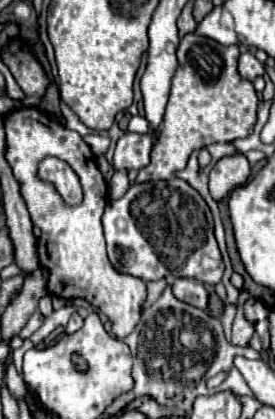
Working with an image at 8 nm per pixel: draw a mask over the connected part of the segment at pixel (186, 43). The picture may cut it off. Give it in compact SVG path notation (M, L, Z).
M188 33L182 37L178 47L178 71L172 79L172 91L166 105L164 121L160 127L160 133L154 141L152 153L150 153L150 165L138 171L136 183L144 181L158 181L158 179L172 179L176 171L182 171L188 163L188 157L192 151L208 147L212 143L228 143L234 139L242 139L250 135L254 123L256 123L256 109L258 109L258 93L254 89L254 83L250 79L242 79L238 73L238 57L240 47L220 47L216 41L208 37L200 37L196 33Z

